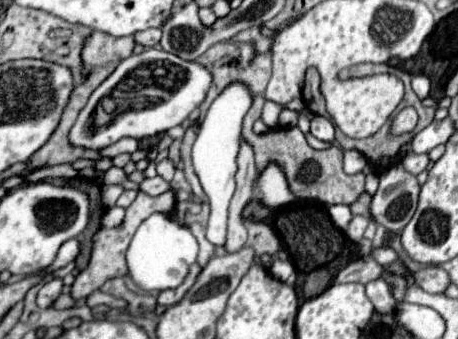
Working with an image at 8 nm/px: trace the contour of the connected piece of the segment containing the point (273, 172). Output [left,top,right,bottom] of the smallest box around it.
[257,164,295,208]

